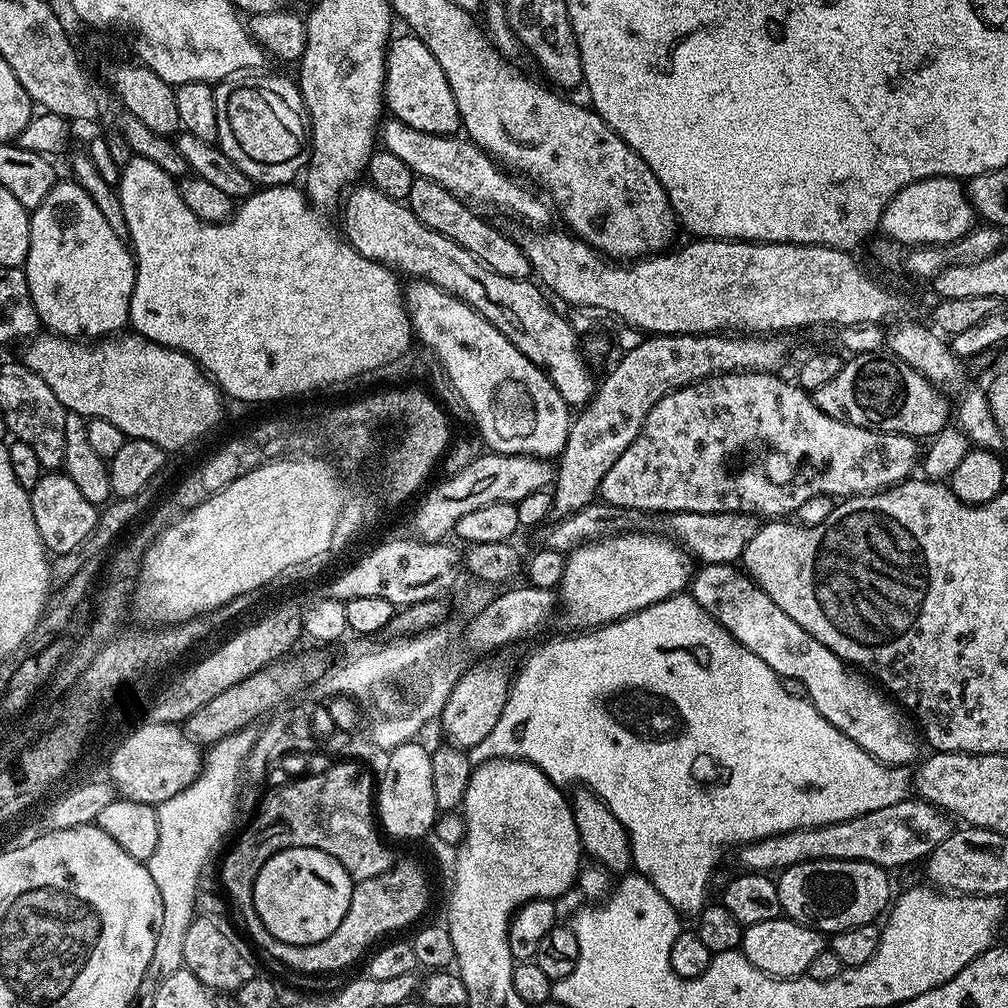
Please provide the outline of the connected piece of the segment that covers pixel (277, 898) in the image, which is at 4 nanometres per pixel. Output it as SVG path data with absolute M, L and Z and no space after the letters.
M287 848L274 853L258 870L254 906L274 938L303 946L322 942L338 930L338 922L350 910L353 887L352 875L330 854L313 848Z

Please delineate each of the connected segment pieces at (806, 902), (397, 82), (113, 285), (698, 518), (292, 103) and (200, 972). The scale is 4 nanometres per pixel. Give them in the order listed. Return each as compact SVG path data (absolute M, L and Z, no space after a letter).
M807 860L783 869L776 889L787 919L815 928L821 934L831 934L871 924L880 911L883 913L889 907L894 891L888 876L885 869L869 860Z
M398 36L389 43L386 58L384 102L387 111L406 126L426 134L451 136L459 133L462 125L458 106L454 102L450 82L446 82L446 74L442 66L438 66L438 58L434 58L431 50L417 36Z
M68 178L61 179L50 190L42 206L31 209L30 250L22 267L30 286L34 310L49 333L95 342L115 337L129 327L128 311L136 281L136 261L129 245L114 234L102 210L94 204L94 198L90 198L80 184Z
M603 502L587 504L582 510L573 512L555 521L557 524L549 530L542 541L543 547L552 548L555 552L569 553L581 544L591 544L606 536L615 536L622 532L639 530L663 534L676 541L689 556L701 565L731 564L735 565L743 557L744 547L754 538L758 527L751 515L737 512L666 512L649 514L612 508Z
M248 70L228 76L215 85L216 109L218 110L218 146L253 182L260 186L279 186L295 181L307 169L309 153L306 145L310 140L310 125L299 83L284 76L260 76L259 71Z
M224 914L193 916L190 930L186 930L186 946L182 946L184 967L189 968L205 988L217 993L235 993L242 982L250 982L250 978L258 974L258 968L252 961L253 949L249 941L239 931L236 933L232 929L232 924L226 917Z

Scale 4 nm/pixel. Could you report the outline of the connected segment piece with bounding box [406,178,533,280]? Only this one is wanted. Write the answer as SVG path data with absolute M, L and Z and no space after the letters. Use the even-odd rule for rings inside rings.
M423 178L413 179L410 186L410 194L406 201L410 211L416 215L430 230L438 230L446 238L458 242L474 258L478 258L490 270L502 274L506 278L515 280L526 280L533 275L532 263L526 258L526 254L517 246L511 235L499 232L492 224L483 220L479 211L473 210L469 205L464 204L454 194L450 194L438 182L425 180ZM480 215L480 216L479 216Z

